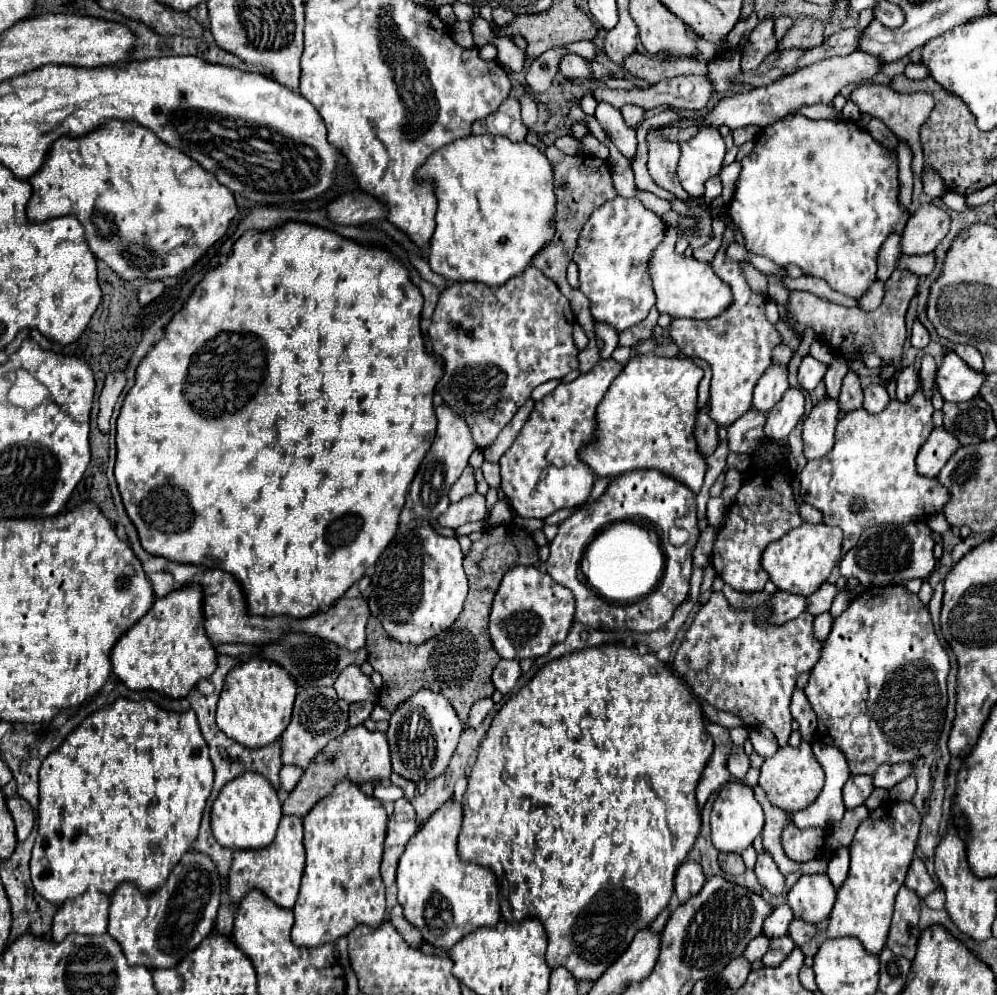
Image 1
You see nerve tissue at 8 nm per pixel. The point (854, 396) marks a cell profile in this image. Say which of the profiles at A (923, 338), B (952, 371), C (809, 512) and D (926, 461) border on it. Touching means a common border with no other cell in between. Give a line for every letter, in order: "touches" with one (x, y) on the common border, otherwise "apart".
A: apart
B: apart
C: apart
D: apart

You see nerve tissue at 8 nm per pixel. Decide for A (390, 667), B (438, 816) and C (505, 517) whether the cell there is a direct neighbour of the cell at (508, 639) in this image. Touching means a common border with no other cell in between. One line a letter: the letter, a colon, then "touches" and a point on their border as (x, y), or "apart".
A: touches (489, 619)
B: apart
C: apart

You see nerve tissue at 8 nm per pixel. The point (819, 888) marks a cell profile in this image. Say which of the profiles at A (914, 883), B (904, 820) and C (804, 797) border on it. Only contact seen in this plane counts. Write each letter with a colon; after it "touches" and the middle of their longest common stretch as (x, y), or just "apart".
A: apart
B: touches (833, 905)
C: apart

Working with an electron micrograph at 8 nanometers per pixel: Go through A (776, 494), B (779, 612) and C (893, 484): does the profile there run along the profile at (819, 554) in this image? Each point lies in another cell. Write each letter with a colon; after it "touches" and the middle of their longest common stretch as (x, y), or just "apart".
A: touches (770, 543)
B: touches (792, 593)
C: touches (841, 532)

